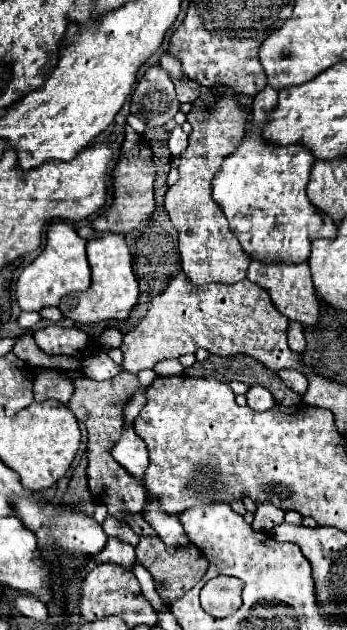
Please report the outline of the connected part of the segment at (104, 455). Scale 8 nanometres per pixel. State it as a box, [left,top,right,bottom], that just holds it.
[68,371,146,523]

